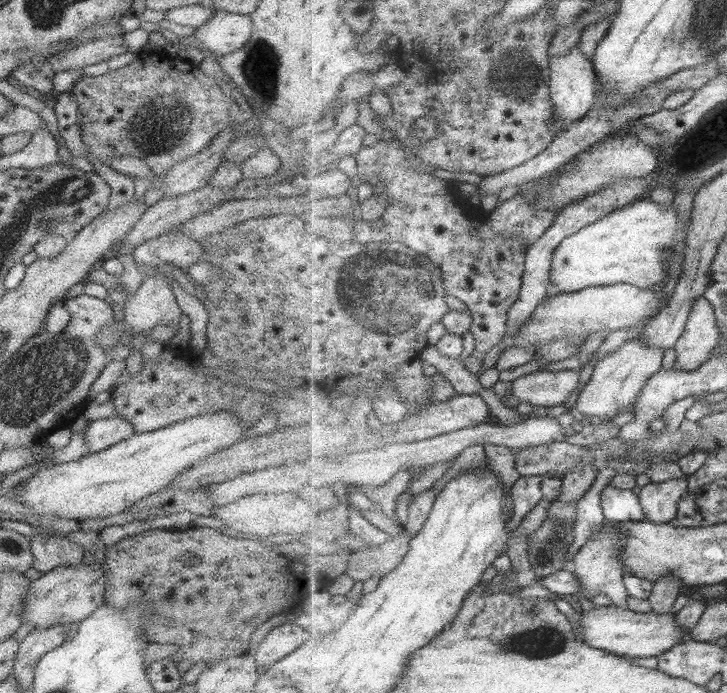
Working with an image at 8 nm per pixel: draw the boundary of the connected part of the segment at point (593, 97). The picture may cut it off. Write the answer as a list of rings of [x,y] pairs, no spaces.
[[[579,43],[572,52],[566,56],[556,56],[551,60],[552,66],[552,101],[556,102],[556,124],[563,130],[570,128],[576,121],[588,116],[592,107],[598,102],[600,87],[599,76],[596,72],[594,61],[584,52],[582,44]]]

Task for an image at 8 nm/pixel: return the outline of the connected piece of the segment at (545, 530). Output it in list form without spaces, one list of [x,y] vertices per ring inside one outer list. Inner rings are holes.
[[[547,518],[542,526],[531,534],[532,545],[529,548],[529,553],[531,554],[532,567],[534,567],[534,570],[540,577],[551,576],[558,571],[574,566],[573,560],[566,560],[566,552],[568,552],[568,548],[574,542],[573,528],[574,522],[564,526],[564,522],[560,522],[560,520]]]

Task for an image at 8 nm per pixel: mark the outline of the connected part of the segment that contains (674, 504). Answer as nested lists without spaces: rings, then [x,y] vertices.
[[[688,477],[666,482],[650,483],[642,488],[641,501],[646,511],[646,520],[668,524],[678,518],[680,501],[690,488]]]

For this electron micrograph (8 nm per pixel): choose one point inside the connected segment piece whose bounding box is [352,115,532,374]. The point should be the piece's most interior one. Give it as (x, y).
(429, 214)

